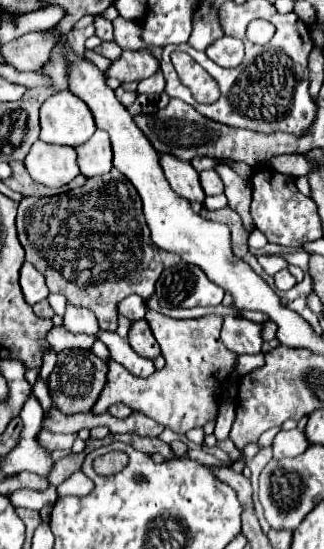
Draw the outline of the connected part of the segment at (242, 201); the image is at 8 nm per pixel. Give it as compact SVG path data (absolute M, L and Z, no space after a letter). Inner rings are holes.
M216 166L214 168L218 172L218 176L224 182L224 194L228 198L228 206L240 214L244 228L248 232L254 230L253 220L250 215L250 196L252 196L252 186L250 186L250 178L242 178L238 176L234 170L230 170L228 166Z

